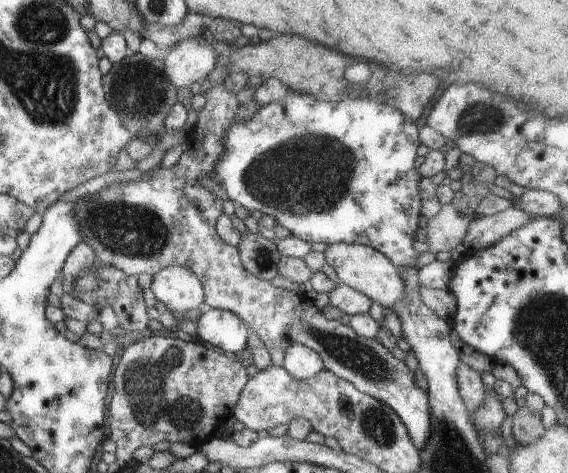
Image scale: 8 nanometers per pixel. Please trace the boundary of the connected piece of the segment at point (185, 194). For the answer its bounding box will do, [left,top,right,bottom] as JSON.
[74,83,432,451]

